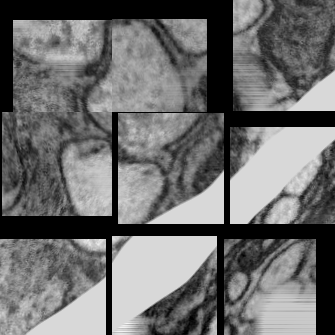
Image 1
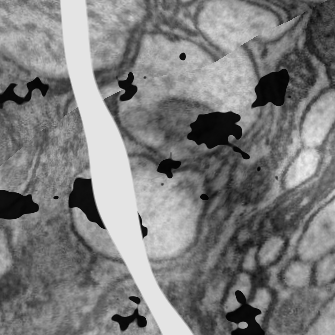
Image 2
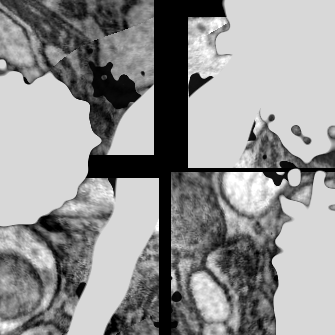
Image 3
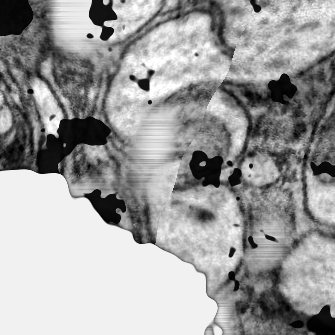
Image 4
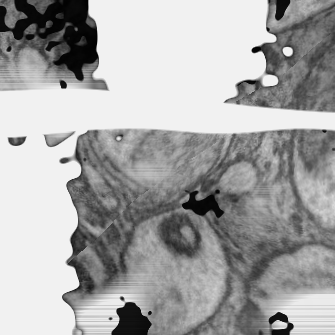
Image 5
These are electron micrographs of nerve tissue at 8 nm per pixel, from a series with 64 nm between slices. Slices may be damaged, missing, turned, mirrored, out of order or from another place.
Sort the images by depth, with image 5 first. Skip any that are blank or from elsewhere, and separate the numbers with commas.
5, 4, 3, 2, 1

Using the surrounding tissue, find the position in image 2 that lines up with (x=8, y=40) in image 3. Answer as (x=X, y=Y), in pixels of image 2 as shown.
(x=325, y=232)

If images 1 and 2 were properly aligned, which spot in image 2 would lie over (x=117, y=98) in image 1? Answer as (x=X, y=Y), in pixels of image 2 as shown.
(x=186, y=84)

